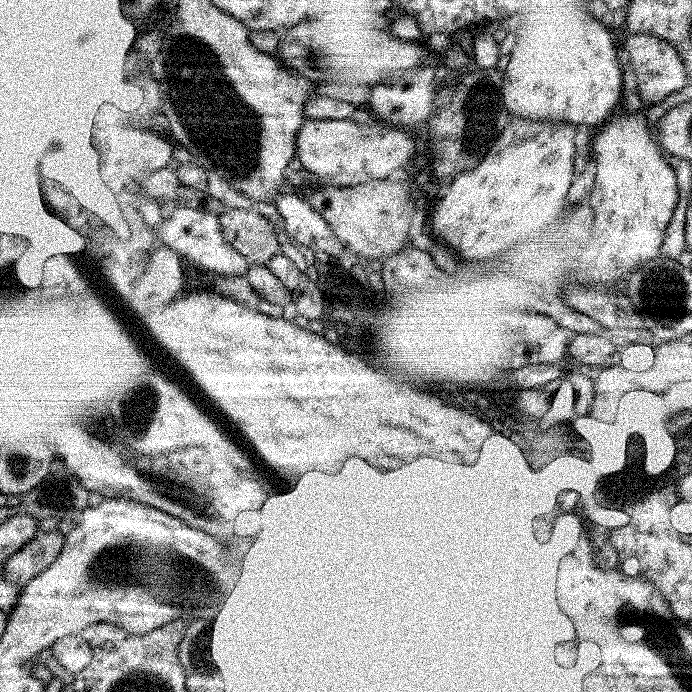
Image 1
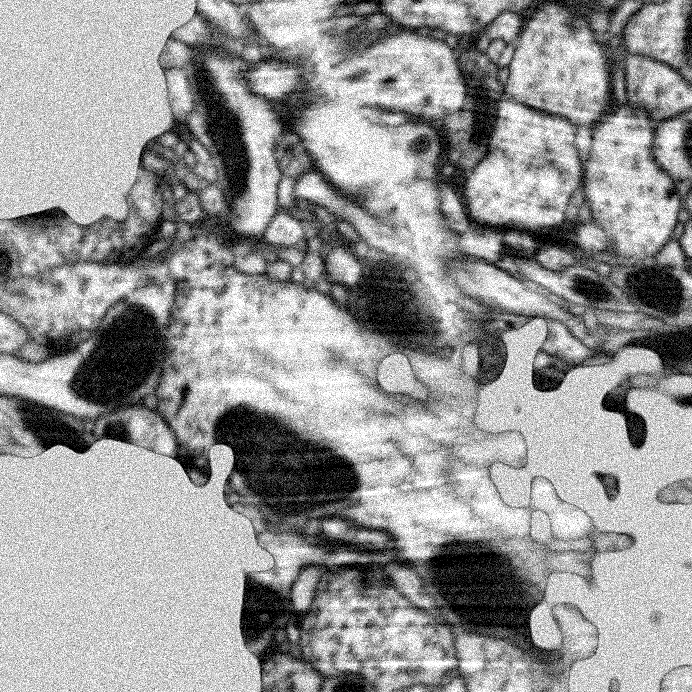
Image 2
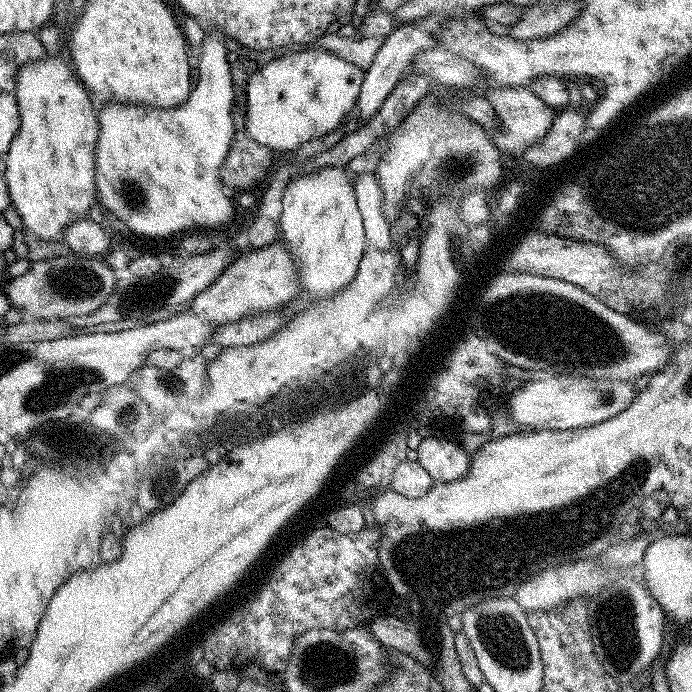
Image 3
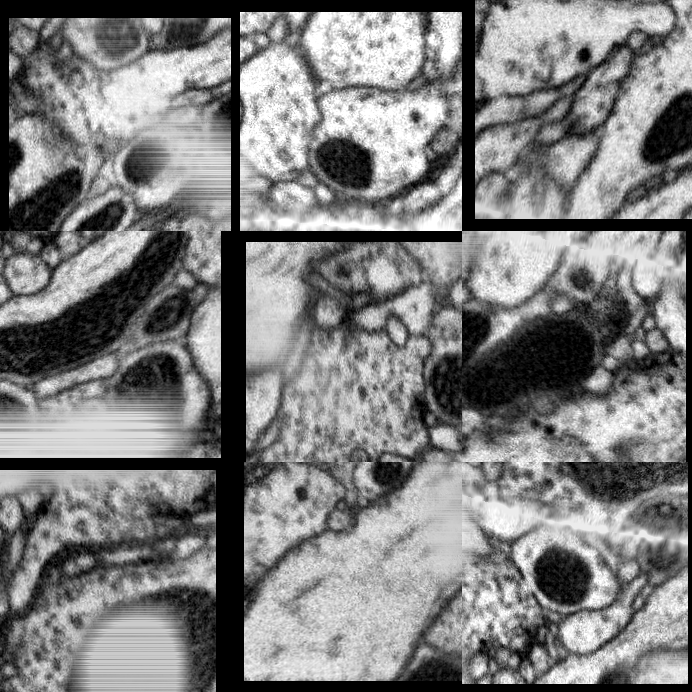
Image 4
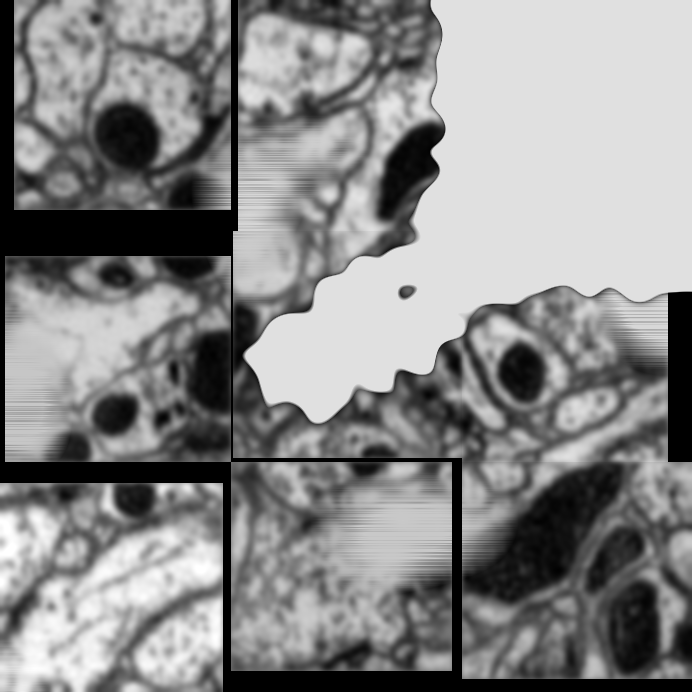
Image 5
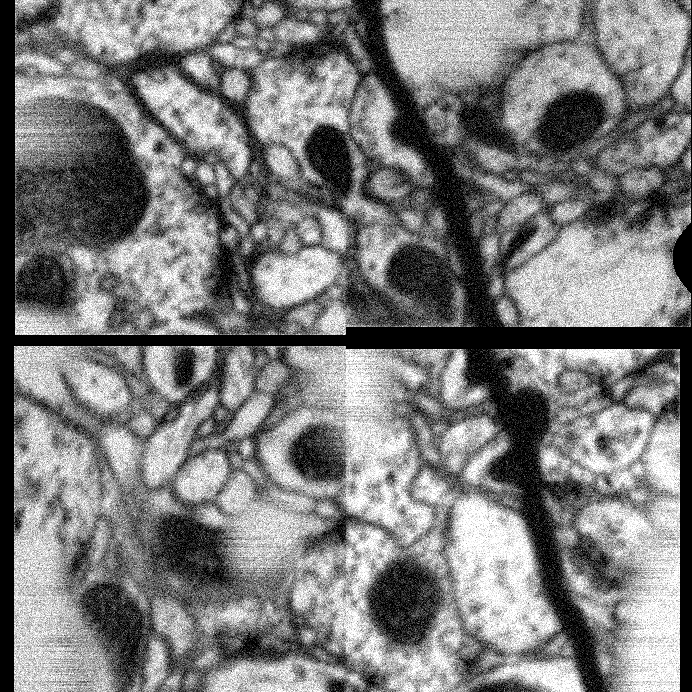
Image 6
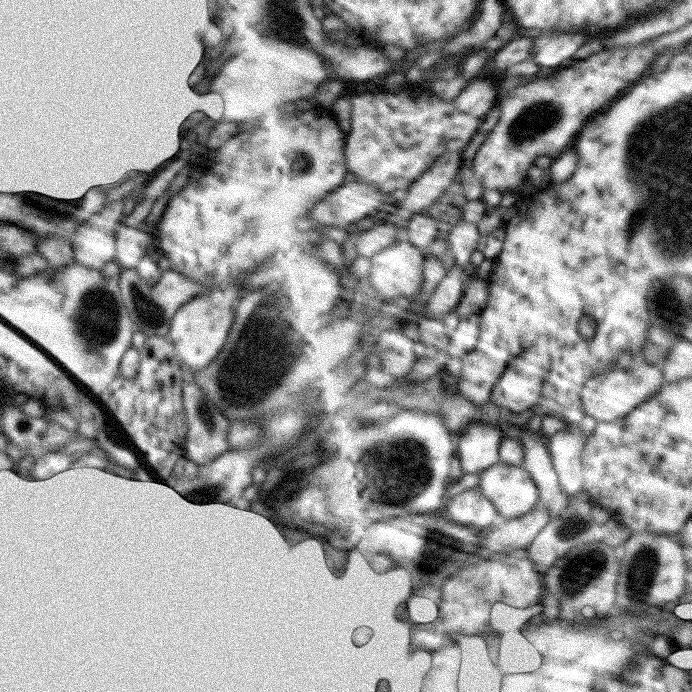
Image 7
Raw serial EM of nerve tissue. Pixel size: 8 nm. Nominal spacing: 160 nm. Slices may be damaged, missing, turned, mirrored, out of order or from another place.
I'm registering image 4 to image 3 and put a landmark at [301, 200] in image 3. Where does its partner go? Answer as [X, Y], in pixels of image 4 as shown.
[528, 152]

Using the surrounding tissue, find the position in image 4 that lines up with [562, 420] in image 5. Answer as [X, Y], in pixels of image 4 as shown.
[585, 623]

